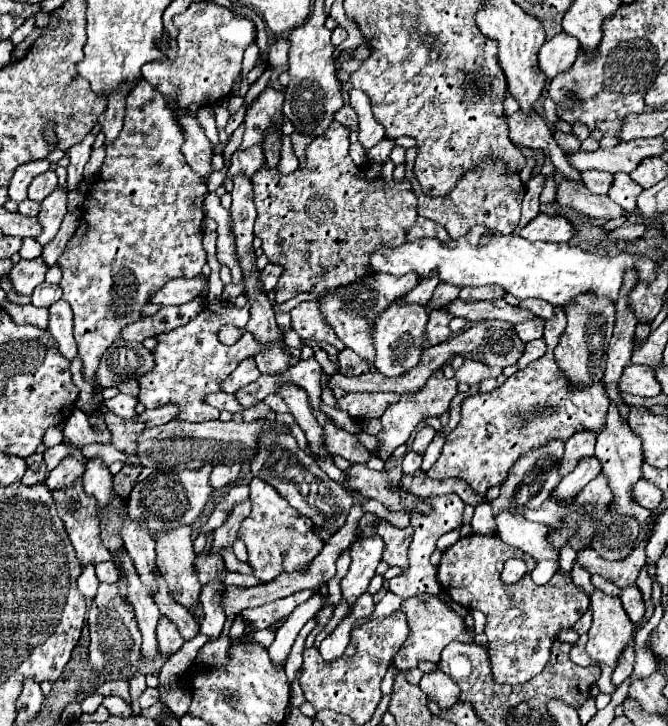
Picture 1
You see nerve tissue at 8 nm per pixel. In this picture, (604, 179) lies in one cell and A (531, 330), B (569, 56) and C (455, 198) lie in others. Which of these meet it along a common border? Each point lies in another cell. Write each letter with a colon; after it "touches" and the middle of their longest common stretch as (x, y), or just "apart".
A: apart
B: apart
C: apart

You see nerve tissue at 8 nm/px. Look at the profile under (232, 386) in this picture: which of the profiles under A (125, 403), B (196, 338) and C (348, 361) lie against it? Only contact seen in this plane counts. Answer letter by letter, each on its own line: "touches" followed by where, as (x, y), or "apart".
A: apart
B: touches (234, 370)
C: apart

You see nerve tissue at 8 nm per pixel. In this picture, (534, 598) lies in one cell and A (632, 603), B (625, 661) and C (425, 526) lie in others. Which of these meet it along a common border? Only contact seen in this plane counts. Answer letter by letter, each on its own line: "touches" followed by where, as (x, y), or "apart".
A: apart
B: apart
C: touches (438, 579)

